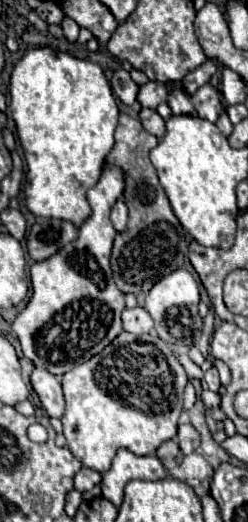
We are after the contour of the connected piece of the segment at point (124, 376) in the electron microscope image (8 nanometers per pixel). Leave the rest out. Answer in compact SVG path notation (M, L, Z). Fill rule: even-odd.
M122 332L100 354L62 376L66 398L66 412L62 416L64 436L82 466L104 474L110 470L112 458L120 448L146 456L176 436L182 392L188 378L178 360L172 356L170 364L164 354L170 354L168 342L162 342L158 336L146 334L144 338Z

